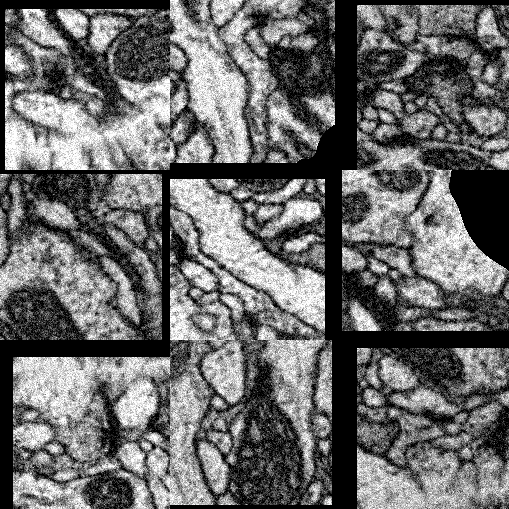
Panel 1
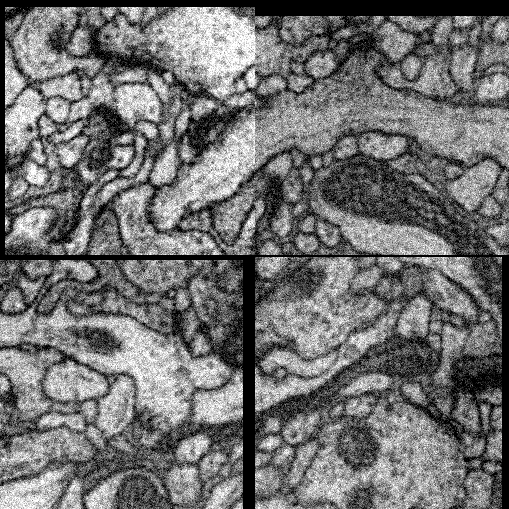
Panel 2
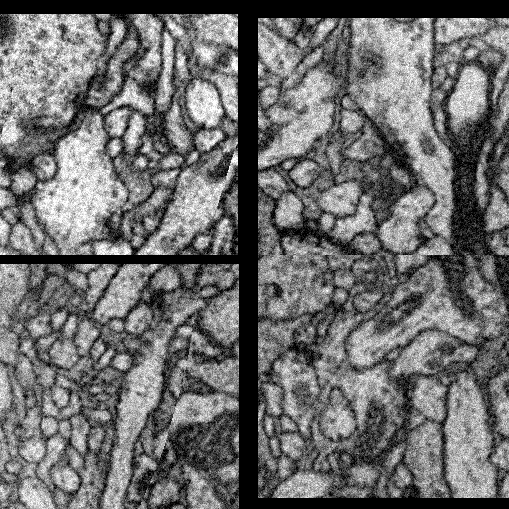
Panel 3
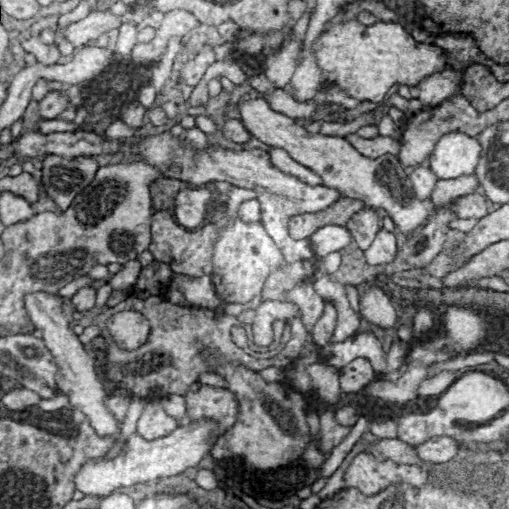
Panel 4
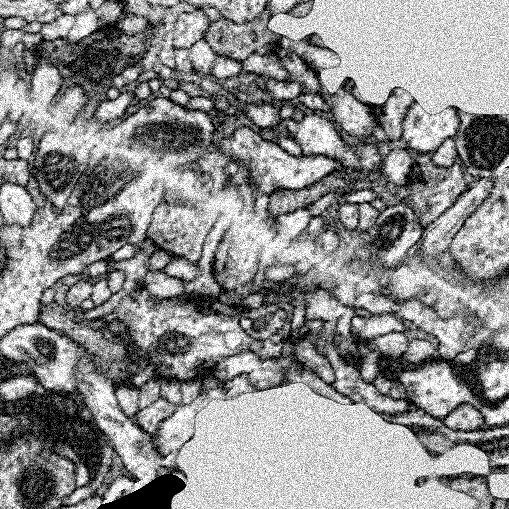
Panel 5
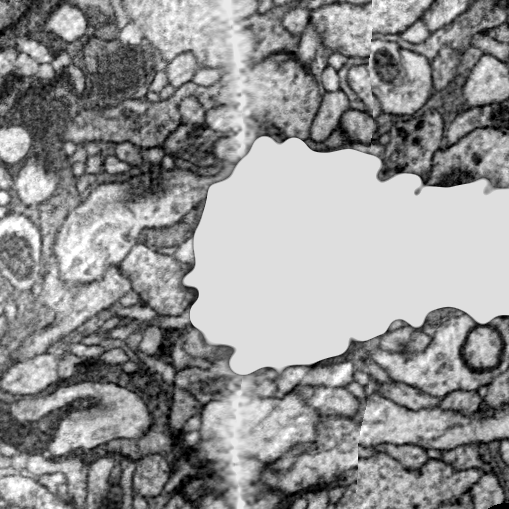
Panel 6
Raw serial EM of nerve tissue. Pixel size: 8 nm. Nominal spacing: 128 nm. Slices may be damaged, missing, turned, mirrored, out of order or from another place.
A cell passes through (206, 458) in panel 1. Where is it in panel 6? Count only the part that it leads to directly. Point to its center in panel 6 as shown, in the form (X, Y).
(401, 80)

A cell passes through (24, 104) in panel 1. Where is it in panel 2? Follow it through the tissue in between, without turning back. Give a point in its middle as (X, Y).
(117, 410)

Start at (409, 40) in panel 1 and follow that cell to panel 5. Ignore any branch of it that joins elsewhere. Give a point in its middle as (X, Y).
(237, 258)

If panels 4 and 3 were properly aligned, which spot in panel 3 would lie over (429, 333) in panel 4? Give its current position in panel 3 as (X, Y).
(401, 145)

